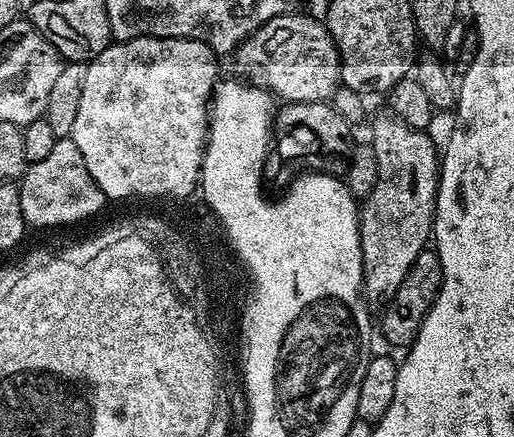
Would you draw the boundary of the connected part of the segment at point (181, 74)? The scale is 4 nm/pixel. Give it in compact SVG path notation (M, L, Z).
M142 36L126 43L112 42L106 50L97 54L87 64L85 70L85 86L81 86L81 103L77 105L77 118L73 121L73 130L69 137L77 142L77 150L81 150L81 158L85 158L85 166L89 166L89 174L93 174L93 182L103 191L104 197L123 200L126 196L144 196L150 198L160 196L187 196L196 191L199 182L199 171L203 165L203 149L207 145L207 125L209 123L209 101L214 93L217 77L220 75L217 54L205 42L186 40L185 38L157 38Z

